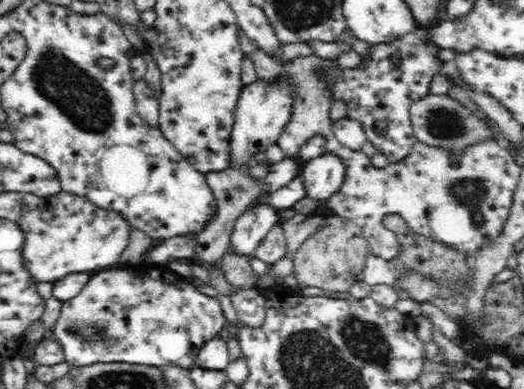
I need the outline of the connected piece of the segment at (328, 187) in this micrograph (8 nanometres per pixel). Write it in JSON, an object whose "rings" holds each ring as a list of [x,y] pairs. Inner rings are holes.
{"rings":[[[325,154],[300,166],[299,178],[304,189],[303,198],[315,206],[325,204],[339,191],[344,165],[334,155]]]}

